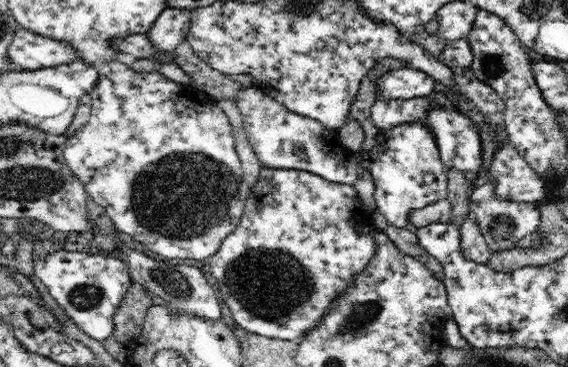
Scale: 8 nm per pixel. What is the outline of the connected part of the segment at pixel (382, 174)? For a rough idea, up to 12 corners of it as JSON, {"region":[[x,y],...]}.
{"region":[[421,120],[380,130],[376,209],[405,229],[447,198],[449,168]]}

